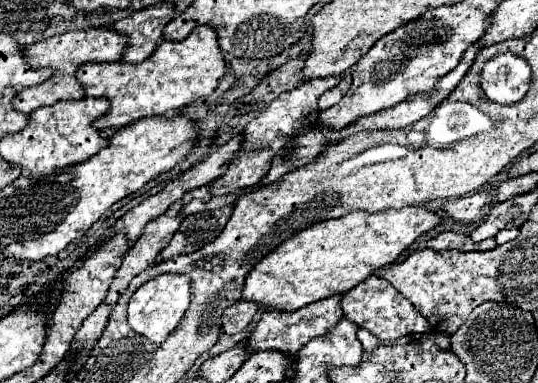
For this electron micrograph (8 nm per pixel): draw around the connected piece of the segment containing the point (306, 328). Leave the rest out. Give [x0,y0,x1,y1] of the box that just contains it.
[244,296,342,362]

